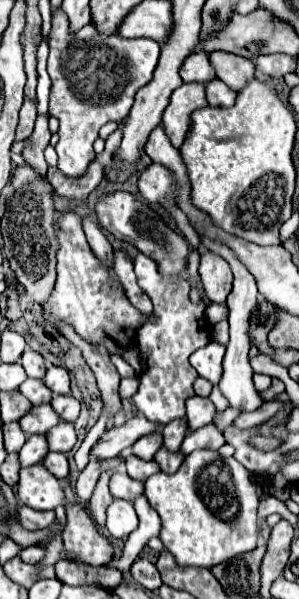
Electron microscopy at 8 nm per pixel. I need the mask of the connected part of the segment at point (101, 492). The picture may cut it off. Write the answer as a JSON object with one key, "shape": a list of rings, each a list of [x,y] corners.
{"shape":[[[106,470],[100,474],[98,478],[98,484],[96,484],[96,490],[88,502],[88,510],[92,514],[92,518],[96,520],[96,524],[104,530],[104,522],[106,522],[106,508],[112,504],[112,494],[108,490],[108,480],[112,476],[112,470]]]}

